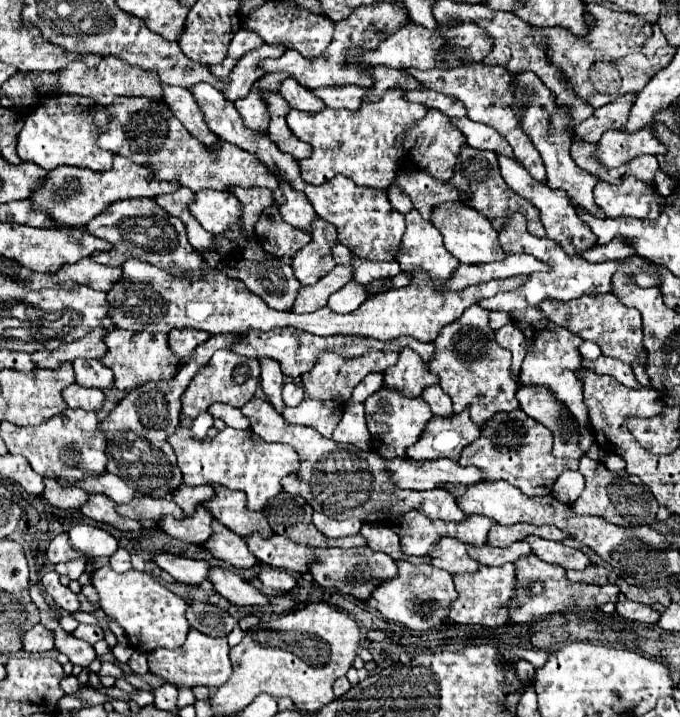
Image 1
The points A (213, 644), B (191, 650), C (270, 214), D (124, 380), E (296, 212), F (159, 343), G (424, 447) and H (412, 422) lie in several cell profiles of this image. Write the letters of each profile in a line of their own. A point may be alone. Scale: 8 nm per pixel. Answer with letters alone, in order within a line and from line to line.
A B
C
D F
E
G
H

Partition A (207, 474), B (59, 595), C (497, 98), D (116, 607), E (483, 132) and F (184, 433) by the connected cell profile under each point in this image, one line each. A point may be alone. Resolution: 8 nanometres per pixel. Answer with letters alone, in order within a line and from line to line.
A F
B
C
D
E

